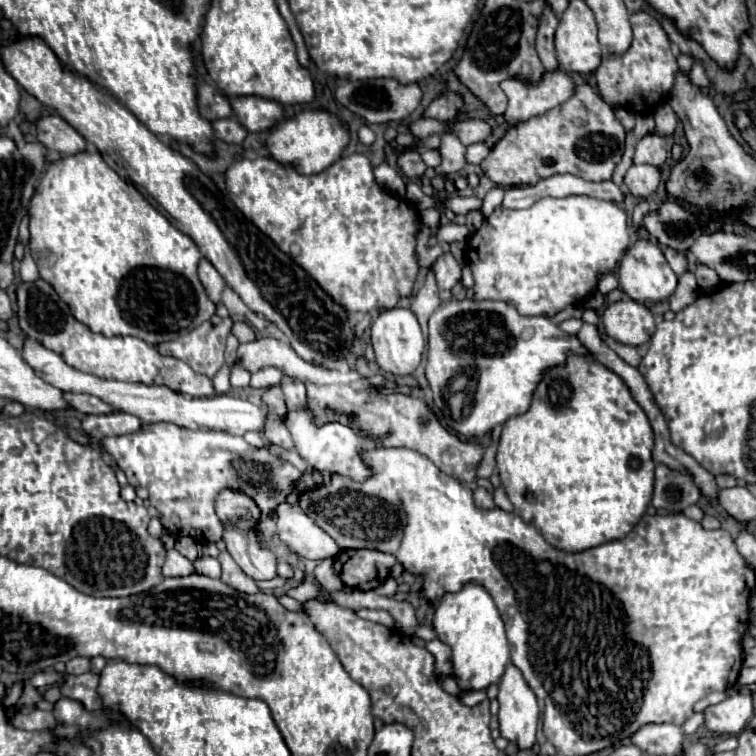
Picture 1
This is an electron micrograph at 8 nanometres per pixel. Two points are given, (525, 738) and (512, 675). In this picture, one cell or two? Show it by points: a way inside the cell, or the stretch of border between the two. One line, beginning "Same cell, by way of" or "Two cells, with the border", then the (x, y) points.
Same cell, by way of (520, 730), (523, 714)

